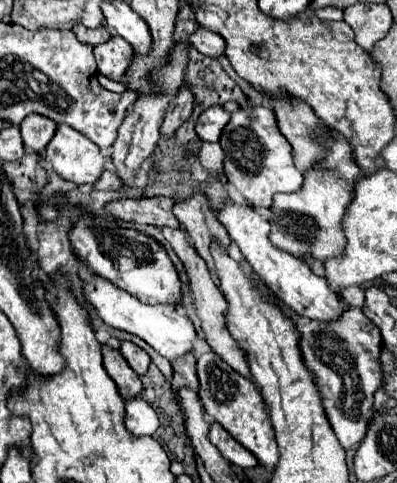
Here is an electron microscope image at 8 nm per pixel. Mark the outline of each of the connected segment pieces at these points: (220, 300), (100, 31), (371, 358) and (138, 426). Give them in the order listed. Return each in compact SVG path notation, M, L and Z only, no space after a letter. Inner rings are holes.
M163 226L161 228L161 232L163 232L163 236L165 236L165 240L171 244L171 248L175 250L175 254L183 260L183 264L185 264L185 268L187 268L187 276L189 276L189 282L191 282L191 290L193 290L193 298L195 298L195 306L197 306L197 314L199 314L199 318L203 320L203 330L205 330L205 334L207 334L207 344L233 368L233 370L237 370L239 374L243 374L243 376L249 376L249 380L251 380L251 374L249 374L249 368L247 368L247 362L245 362L245 356L243 356L243 352L239 350L239 346L237 346L237 342L233 340L233 336L229 334L229 330L227 330L227 324L225 324L225 298L223 298L223 294L217 290L217 286L215 286L215 282L211 280L211 274L209 274L209 270L207 270L207 264L205 264L205 260L197 254L197 250L195 250L195 246L187 240L187 234L185 234L185 230L181 230L181 228L169 228L169 226Z
M75 26L75 28L73 28L73 34L75 34L81 42L87 42L87 44L91 44L91 46L103 44L103 42L107 42L107 40L111 38L111 34L107 32L105 26L93 28L93 30L89 30L89 28L85 28L85 26Z
M349 308L341 322L305 320L301 322L299 332L305 364L315 374L327 418L335 430L335 436L339 438L339 444L345 450L359 446L371 414L373 394L381 384L381 370L377 362L381 350L381 332L359 308Z
M133 398L125 402L125 426L135 436L153 436L159 428L159 418L143 398Z

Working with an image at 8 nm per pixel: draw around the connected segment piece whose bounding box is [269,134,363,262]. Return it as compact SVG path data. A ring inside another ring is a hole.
M333 134L333 150L329 150L329 162L325 164L325 172L313 170L313 174L305 178L301 192L277 194L277 198L273 198L269 238L277 248L287 250L289 254L301 260L305 256L313 256L321 262L327 262L327 258L337 258L345 250L345 234L341 228L341 220L353 200L353 184L359 176L363 176L363 172L353 162L351 146L337 134Z

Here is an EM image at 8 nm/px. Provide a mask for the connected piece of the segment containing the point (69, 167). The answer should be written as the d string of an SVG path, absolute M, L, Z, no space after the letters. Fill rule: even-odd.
M57 126L57 134L45 150L45 160L63 180L89 186L99 180L109 162L99 146L93 146L85 134L71 126Z

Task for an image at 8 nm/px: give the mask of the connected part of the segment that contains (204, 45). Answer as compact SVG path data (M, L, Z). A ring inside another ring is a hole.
M199 28L191 36L191 46L195 50L199 50L201 54L211 56L211 58L219 58L219 56L225 54L225 38L221 34L205 30L205 28Z

